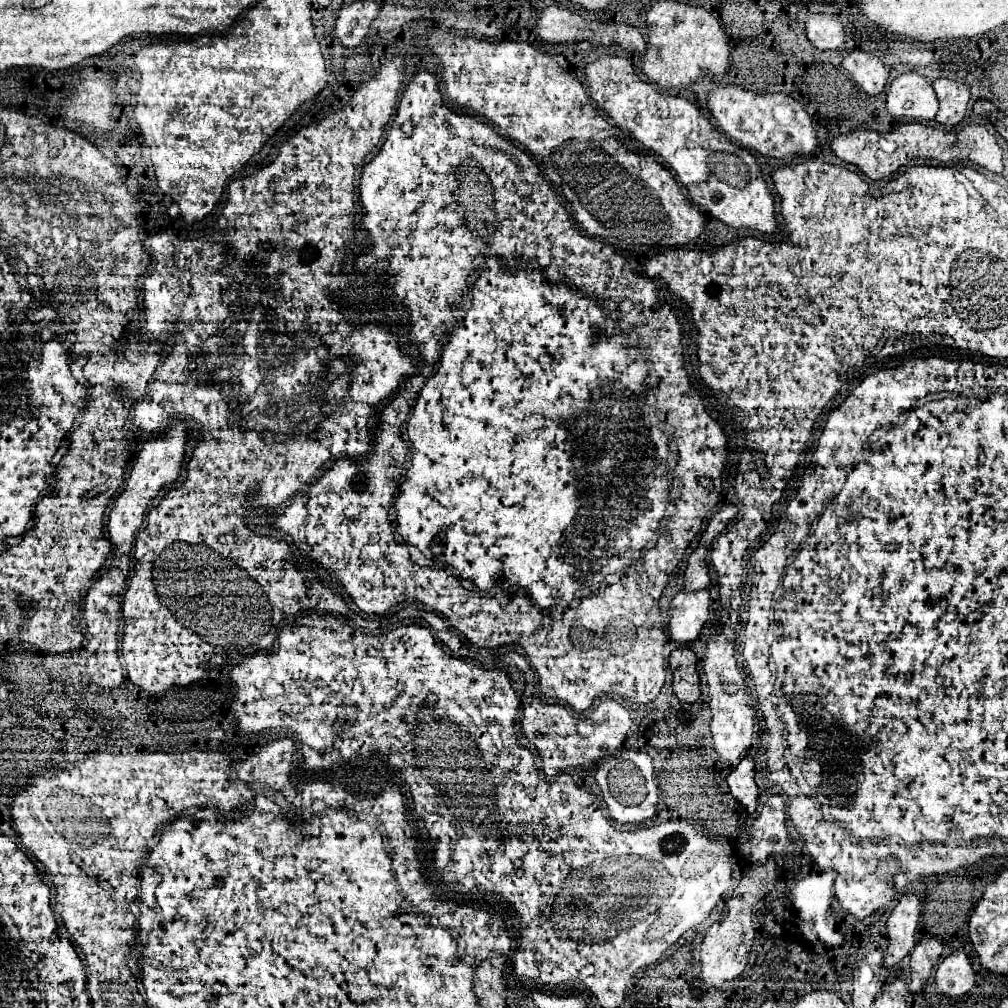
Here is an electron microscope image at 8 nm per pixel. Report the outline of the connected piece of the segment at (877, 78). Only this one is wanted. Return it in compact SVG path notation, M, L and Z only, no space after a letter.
M853 51L843 59L843 67L853 75L857 85L870 96L879 95L887 87L889 71L873 55Z

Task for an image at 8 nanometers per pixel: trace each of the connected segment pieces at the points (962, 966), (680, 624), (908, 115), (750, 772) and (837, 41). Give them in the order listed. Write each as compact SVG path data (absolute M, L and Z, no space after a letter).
M961 949L947 955L937 967L935 983L949 997L965 995L975 985L975 973L967 951Z
M707 589L701 591L681 591L671 601L669 609L669 637L677 643L689 643L695 641L701 627L709 619L709 607L711 597Z
M915 71L899 75L887 91L889 115L897 119L931 121L937 113L937 97L931 83Z
M745 757L727 777L731 794L737 801L747 807L747 813L752 814L757 808L759 789L755 783L755 763L751 757Z
M811 14L807 18L807 39L821 51L835 51L845 43L845 29L834 14Z

